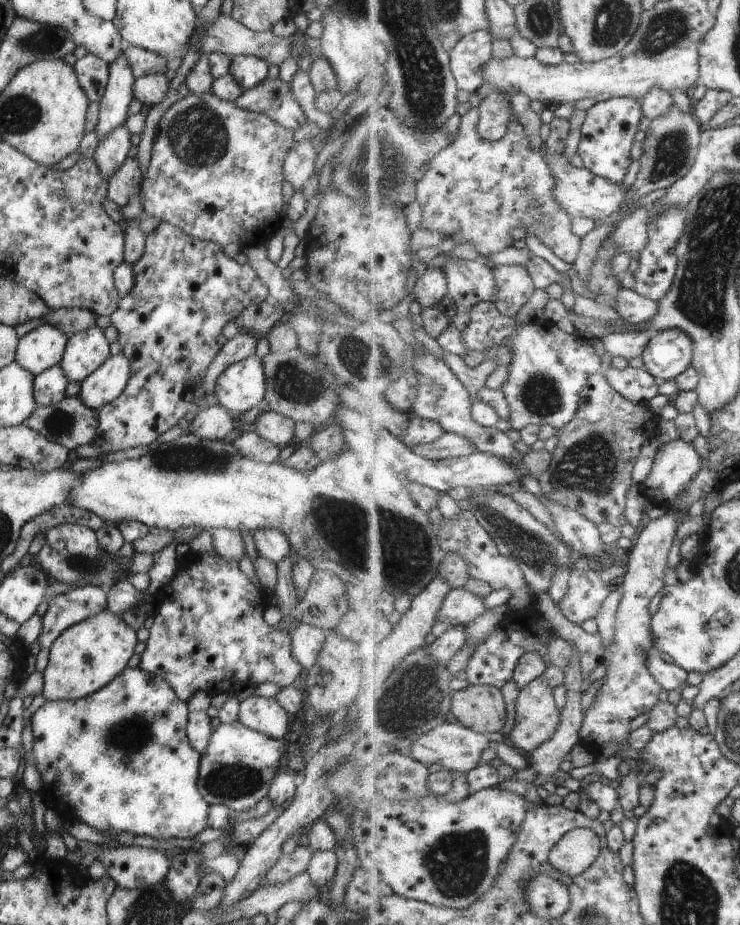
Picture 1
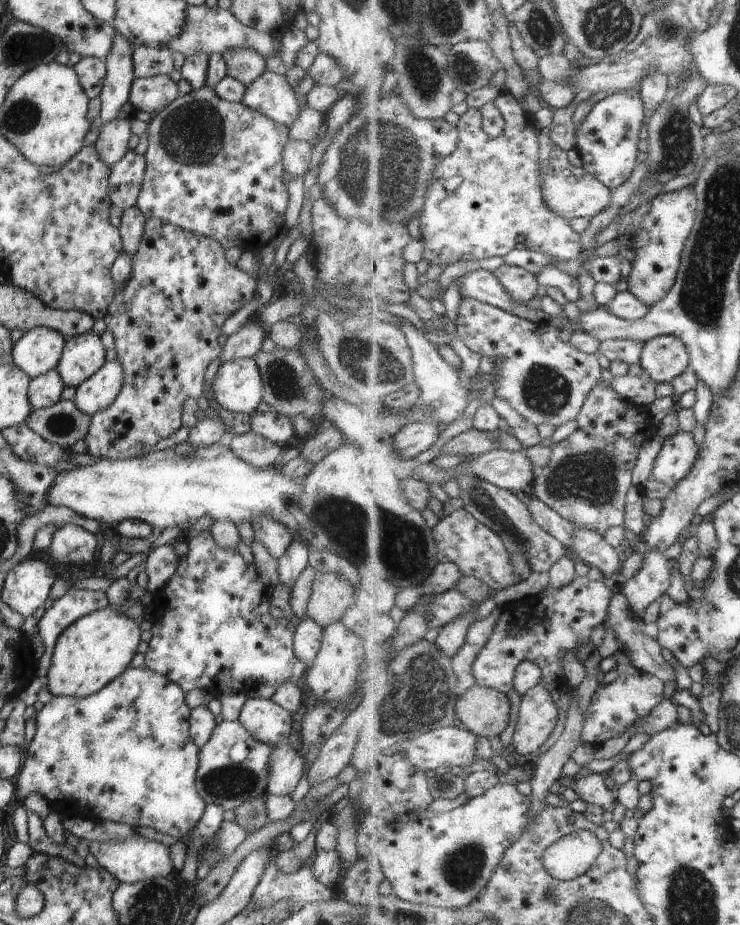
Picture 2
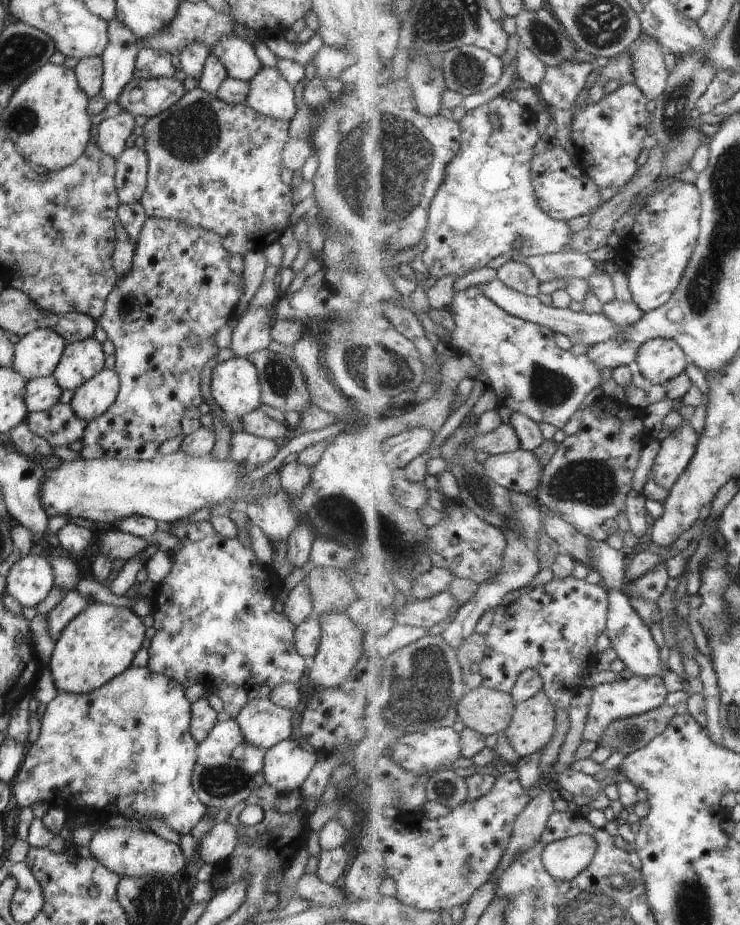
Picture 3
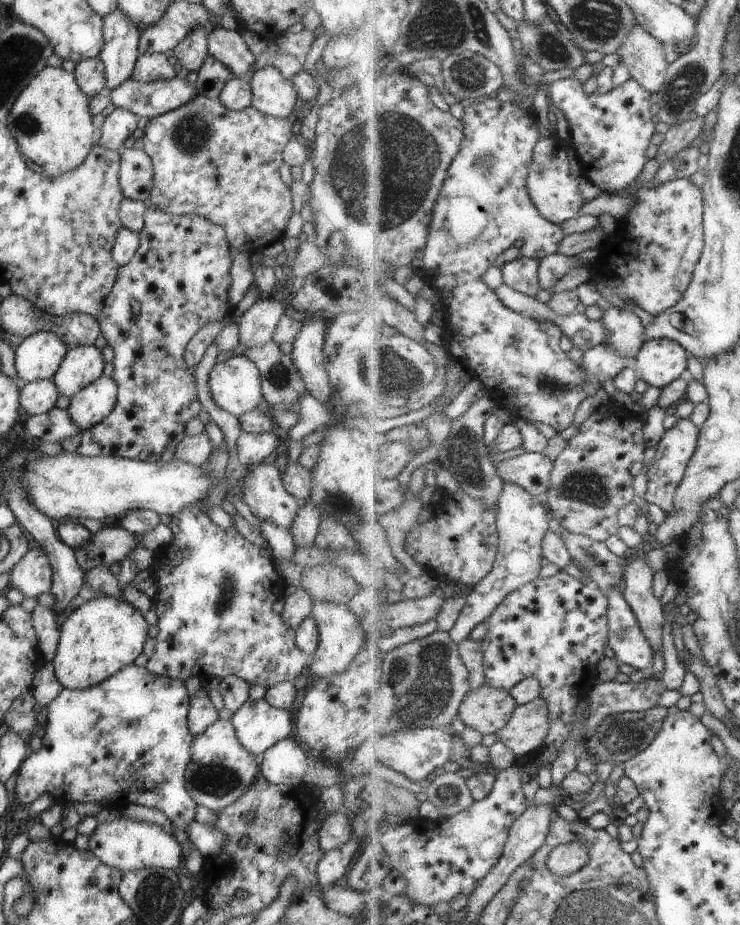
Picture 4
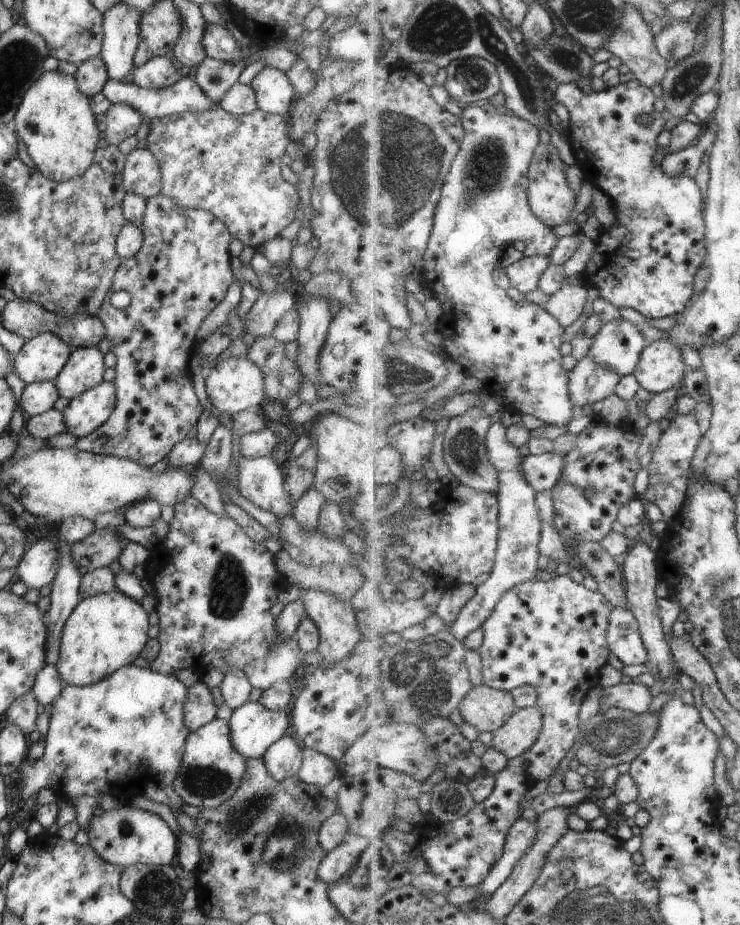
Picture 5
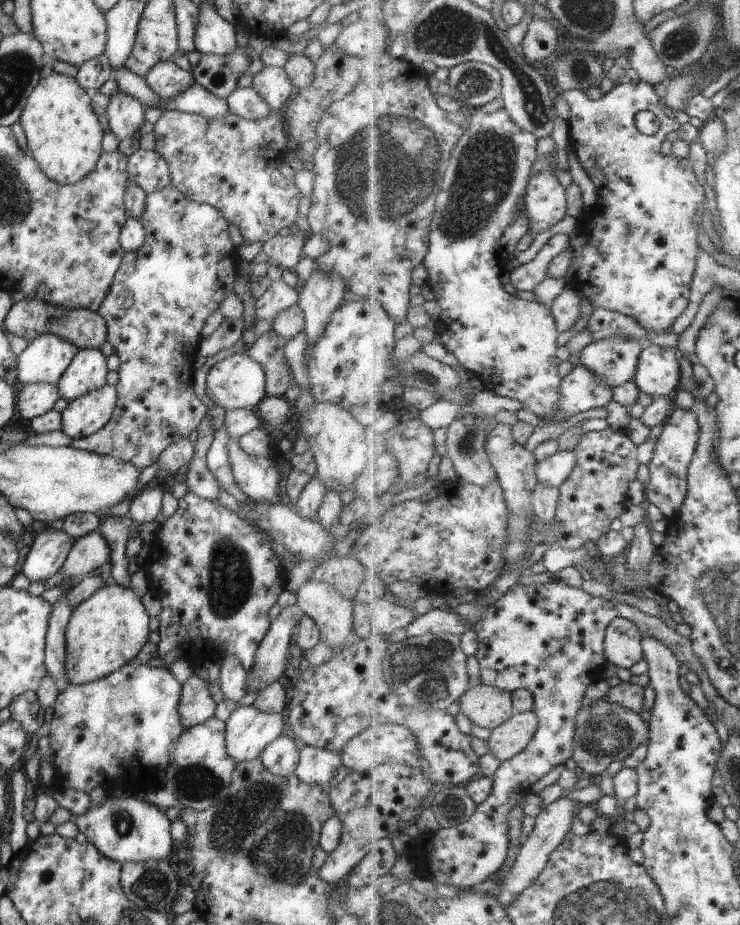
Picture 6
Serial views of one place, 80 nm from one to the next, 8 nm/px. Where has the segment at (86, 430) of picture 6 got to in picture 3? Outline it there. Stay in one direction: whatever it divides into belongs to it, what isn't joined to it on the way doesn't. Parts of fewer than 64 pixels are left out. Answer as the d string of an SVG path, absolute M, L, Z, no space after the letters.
M101 369L73 391L69 404L72 412L85 422L97 418L115 400L119 383L113 369Z

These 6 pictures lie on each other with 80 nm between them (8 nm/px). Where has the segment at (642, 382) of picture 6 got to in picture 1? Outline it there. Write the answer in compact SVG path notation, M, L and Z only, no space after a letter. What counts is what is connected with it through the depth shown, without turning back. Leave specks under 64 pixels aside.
M669 329L652 336L643 351L643 366L658 380L675 380L692 366L694 346L682 330Z

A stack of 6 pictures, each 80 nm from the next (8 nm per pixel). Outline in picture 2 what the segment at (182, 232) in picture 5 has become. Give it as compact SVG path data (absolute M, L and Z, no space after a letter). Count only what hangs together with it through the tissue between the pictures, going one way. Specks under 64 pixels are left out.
M149 217L144 220L142 235L139 246L135 253L132 254L132 267L129 278L115 290L115 294L109 301L106 313L102 316L102 320L109 332L114 338L115 361L120 363L123 369L123 382L119 389L119 394L115 395L113 402L105 408L95 411L90 416L90 423L82 440L86 446L86 453L95 458L107 457L108 459L126 459L138 457L142 454L154 450L154 444L157 440L173 434L180 427L180 416L183 405L188 401L194 402L201 392L203 392L203 374L207 365L221 352L221 345L217 343L217 336L220 335L219 328L225 322L228 316L231 316L245 302L249 302L253 298L255 292L256 280L251 278L245 272L237 269L235 265L229 264L225 260L224 248L212 238L204 237L200 234L188 233L186 230L177 228L171 223L162 222L156 218Z

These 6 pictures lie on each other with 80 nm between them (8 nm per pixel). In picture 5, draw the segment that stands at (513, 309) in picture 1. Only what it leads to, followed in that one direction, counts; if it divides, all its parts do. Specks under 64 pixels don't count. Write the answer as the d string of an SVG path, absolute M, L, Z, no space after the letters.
M533 255L522 257L516 263L506 267L510 286L529 294L540 288L544 272L550 267L549 255Z

